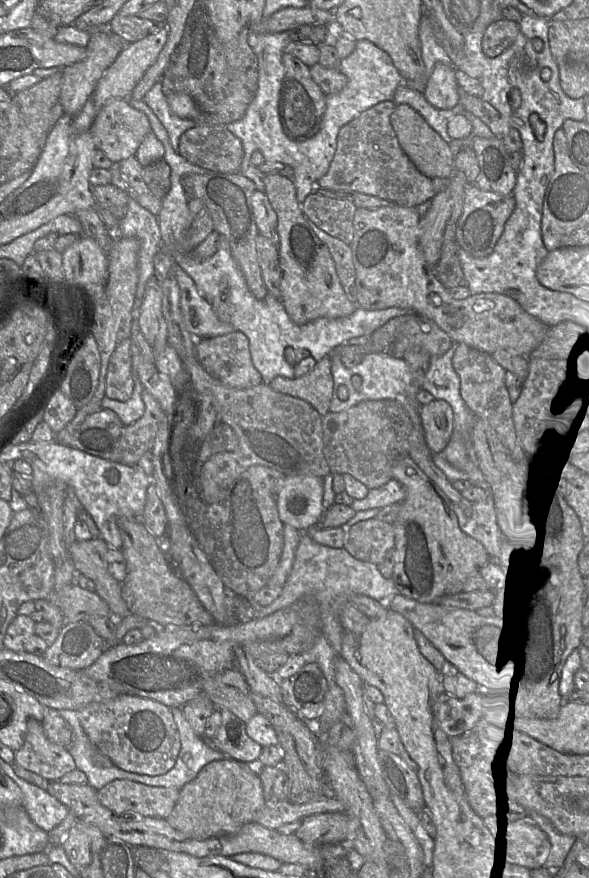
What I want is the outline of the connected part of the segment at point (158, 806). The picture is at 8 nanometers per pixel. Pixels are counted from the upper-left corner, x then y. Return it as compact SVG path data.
M115 779L97 791L103 806L118 814L140 814L166 819L180 789L148 786L127 779Z

